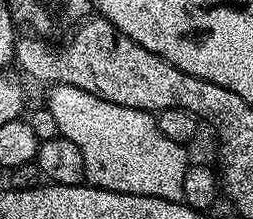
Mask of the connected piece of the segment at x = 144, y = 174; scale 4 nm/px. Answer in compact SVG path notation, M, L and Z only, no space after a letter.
M55 84L45 99L60 135L73 144L85 159L85 179L92 186L133 196L157 196L161 200L183 202L185 172L189 165L180 143L161 136L154 113L125 108L104 98L93 96L75 86Z

